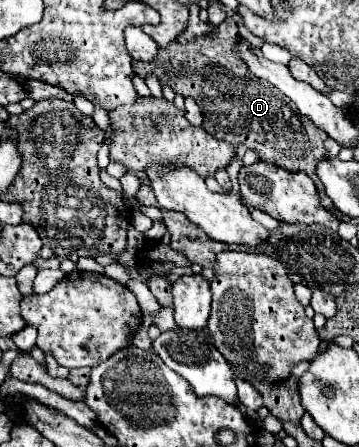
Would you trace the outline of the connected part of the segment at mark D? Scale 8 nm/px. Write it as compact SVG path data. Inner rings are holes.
M226 18L216 28L216 36L208 34L188 44L172 42L170 46L160 48L152 62L134 62L134 72L140 78L152 74L162 86L170 86L174 94L194 98L204 116L204 130L214 138L230 144L244 144L246 148L256 150L264 162L294 172L304 170L316 186L322 184L320 178L316 178L316 164L326 156L322 130L308 118L302 118L280 90L254 78L236 46L238 28L232 18Z

